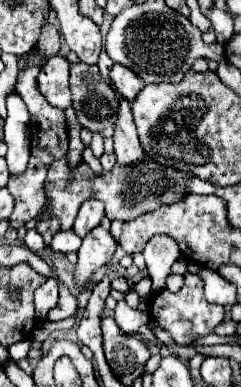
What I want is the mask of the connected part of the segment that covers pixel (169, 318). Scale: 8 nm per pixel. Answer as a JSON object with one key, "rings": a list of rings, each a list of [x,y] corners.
{"rings":[[[186,275],[182,289],[176,291],[176,293],[164,289],[156,295],[150,295],[148,307],[150,307],[148,317],[152,317],[152,321],[156,321],[160,329],[170,333],[172,341],[178,347],[190,347],[196,339],[214,333],[214,329],[224,321],[224,307],[212,305],[212,303],[206,301],[204,283],[200,281],[198,275]]]}

